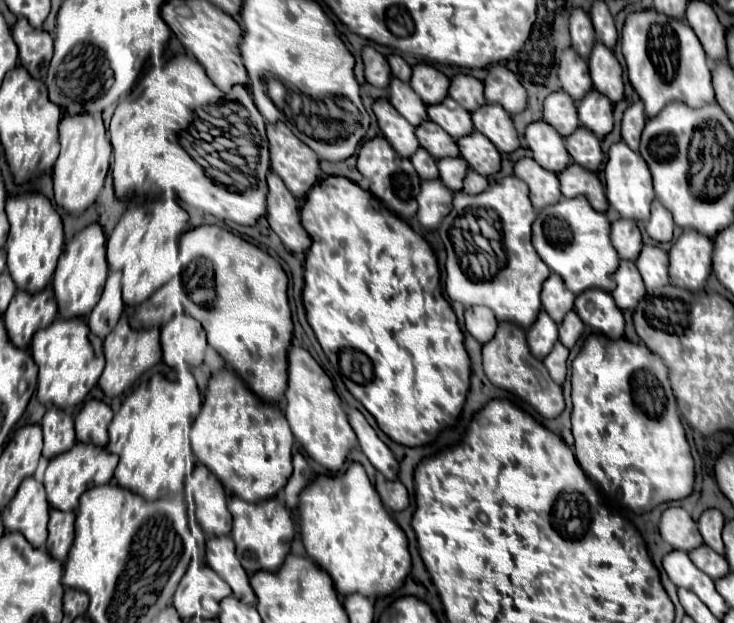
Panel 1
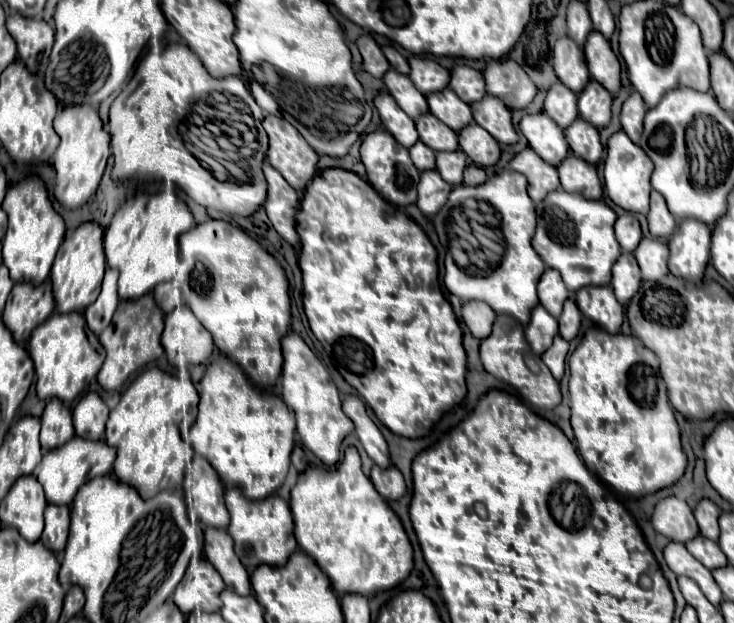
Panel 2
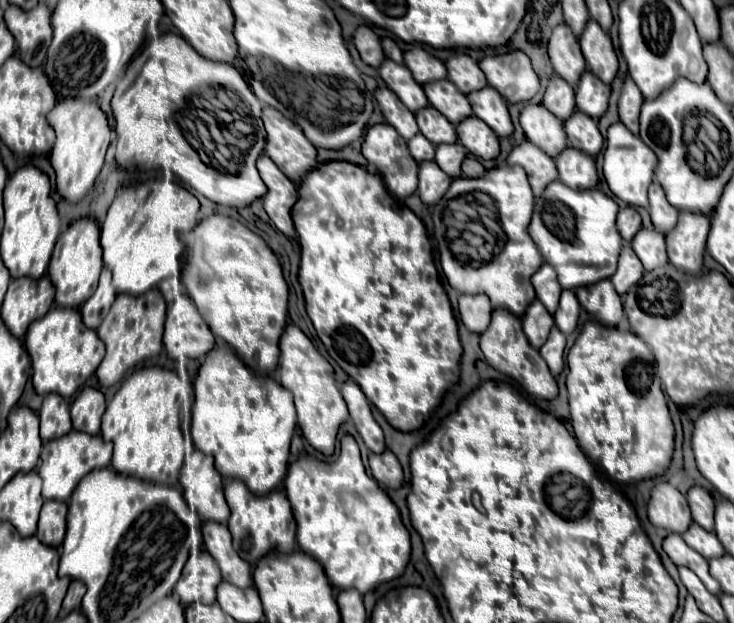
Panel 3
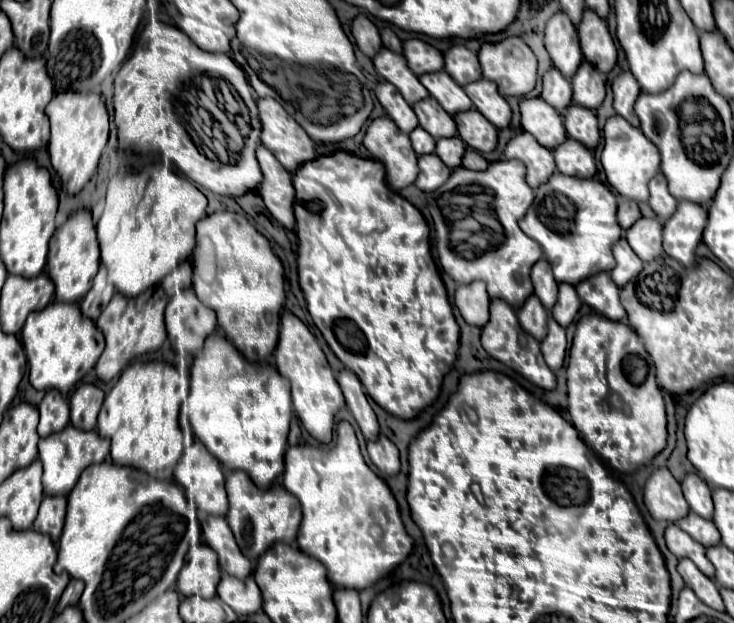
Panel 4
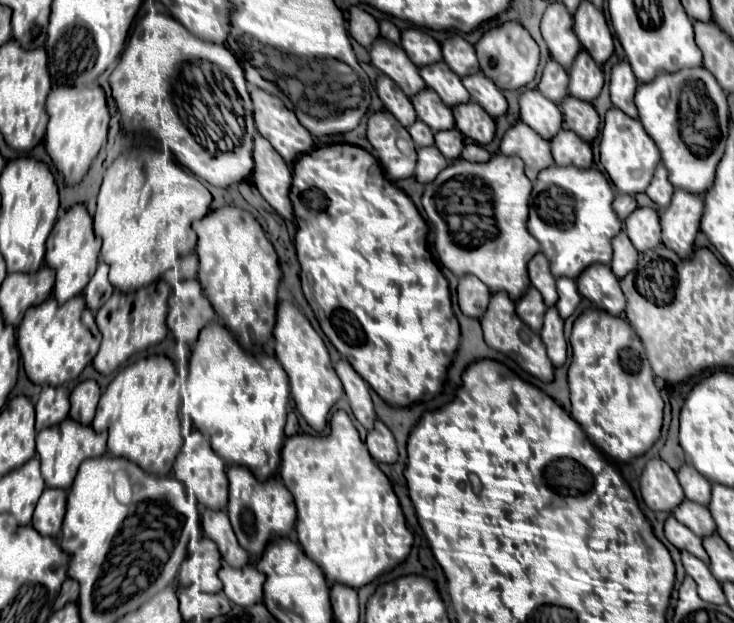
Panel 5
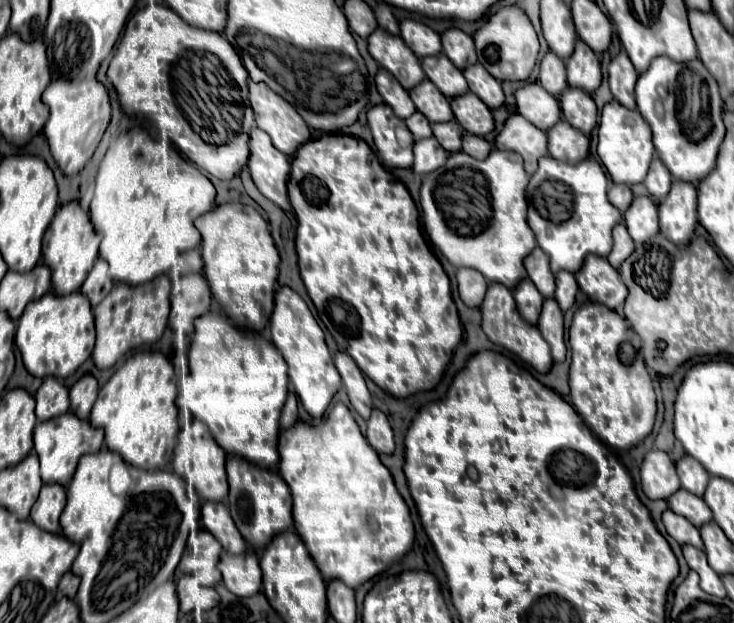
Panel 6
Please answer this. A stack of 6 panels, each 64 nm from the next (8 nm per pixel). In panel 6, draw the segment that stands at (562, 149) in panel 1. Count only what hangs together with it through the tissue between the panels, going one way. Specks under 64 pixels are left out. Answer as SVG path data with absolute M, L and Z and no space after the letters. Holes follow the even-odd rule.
M526 80L516 92L516 110L536 124L540 130L548 130L556 120L562 118L560 104L556 96L552 96L548 90L542 88L540 82L530 82Z

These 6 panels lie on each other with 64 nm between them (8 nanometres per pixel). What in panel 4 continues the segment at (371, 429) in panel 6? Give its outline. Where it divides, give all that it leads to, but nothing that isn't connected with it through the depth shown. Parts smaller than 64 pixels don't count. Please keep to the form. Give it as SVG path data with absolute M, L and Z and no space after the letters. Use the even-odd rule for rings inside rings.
M378 434L376 440L368 440L368 456L382 476L390 476L400 470L398 448L386 434Z

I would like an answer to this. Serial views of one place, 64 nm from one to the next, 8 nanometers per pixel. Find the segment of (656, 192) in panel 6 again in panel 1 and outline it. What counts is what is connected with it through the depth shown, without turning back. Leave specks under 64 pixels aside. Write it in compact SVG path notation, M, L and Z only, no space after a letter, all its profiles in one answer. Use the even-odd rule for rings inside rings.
M656 198L652 200L652 216L650 216L648 224L646 224L646 232L656 242L670 242L672 234L674 234L672 214Z

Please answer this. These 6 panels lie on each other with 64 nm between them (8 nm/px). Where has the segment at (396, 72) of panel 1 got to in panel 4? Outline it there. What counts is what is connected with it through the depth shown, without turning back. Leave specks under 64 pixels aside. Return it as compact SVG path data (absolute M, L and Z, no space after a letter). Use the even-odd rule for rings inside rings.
M384 28L382 30L382 44L394 52L402 52L402 42L398 40L396 32L392 28Z

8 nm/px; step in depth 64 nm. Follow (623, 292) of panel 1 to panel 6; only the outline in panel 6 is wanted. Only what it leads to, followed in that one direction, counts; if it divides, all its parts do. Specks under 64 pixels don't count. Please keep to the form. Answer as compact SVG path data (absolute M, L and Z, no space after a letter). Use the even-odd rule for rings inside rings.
M624 222L616 224L614 226L614 244L612 244L612 250L608 254L608 262L614 268L618 268L632 254L632 250L634 250L634 240L630 238Z

